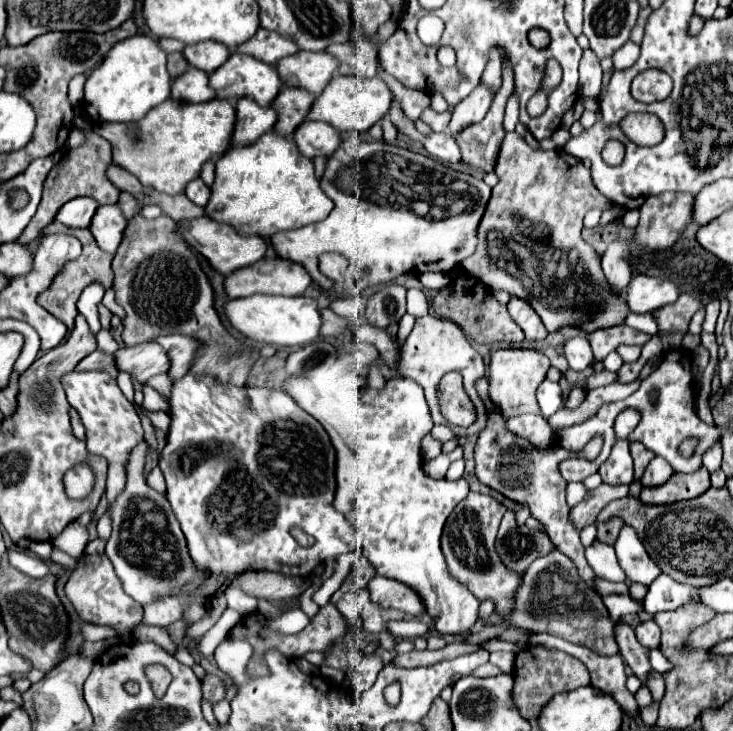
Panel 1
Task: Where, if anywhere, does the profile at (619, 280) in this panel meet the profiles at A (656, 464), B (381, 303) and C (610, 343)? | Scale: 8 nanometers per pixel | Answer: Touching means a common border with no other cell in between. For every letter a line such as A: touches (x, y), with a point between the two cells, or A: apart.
A: apart
B: apart
C: apart

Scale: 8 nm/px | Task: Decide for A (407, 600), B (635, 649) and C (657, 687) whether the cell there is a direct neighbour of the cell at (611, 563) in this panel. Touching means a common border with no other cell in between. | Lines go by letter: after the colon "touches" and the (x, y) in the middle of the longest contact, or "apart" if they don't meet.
A: apart
B: apart
C: apart

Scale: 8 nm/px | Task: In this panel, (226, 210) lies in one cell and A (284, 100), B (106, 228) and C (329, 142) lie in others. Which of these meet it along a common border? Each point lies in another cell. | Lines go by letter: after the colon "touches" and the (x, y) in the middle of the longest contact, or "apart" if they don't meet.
A: touches (280, 135)
B: apart
C: touches (298, 149)

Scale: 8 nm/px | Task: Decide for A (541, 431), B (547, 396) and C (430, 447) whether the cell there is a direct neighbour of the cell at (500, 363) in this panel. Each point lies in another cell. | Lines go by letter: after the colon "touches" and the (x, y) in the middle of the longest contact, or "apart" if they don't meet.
A: touches (523, 414)
B: touches (535, 395)
C: apart

